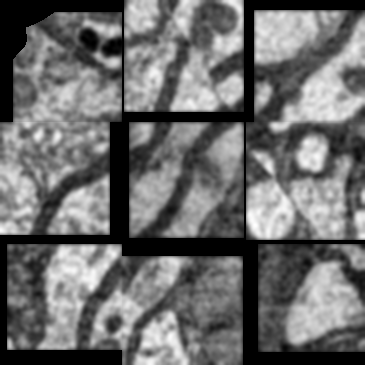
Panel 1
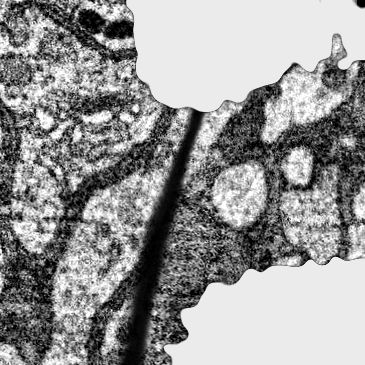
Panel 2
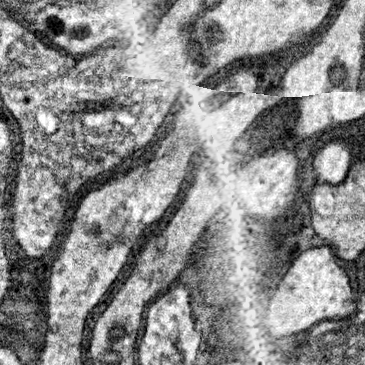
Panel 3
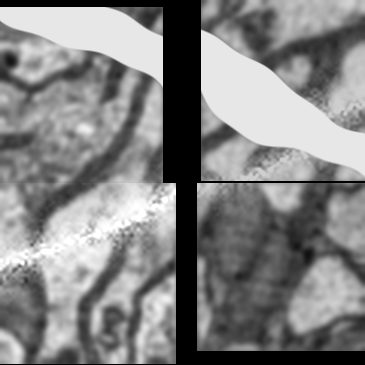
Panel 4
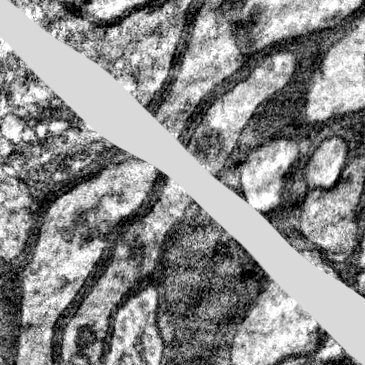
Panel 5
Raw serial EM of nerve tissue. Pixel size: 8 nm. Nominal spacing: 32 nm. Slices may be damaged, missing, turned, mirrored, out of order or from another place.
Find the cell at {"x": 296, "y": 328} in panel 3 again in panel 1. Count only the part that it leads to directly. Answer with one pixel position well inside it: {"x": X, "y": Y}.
{"x": 327, "y": 301}

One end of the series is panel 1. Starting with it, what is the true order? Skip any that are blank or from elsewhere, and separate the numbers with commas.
1, 2, 3, 4, 5

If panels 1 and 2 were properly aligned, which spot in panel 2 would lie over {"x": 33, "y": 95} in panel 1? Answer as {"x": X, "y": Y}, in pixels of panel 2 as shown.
{"x": 27, "y": 75}

